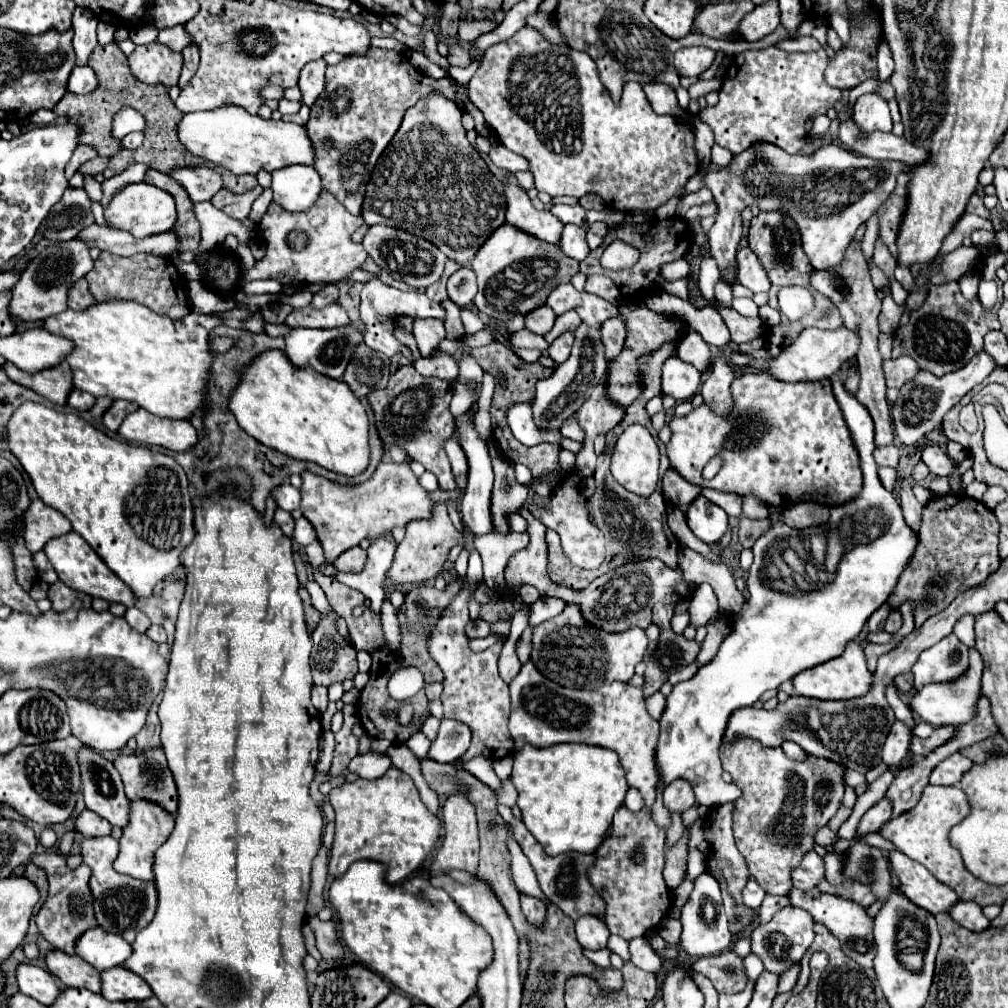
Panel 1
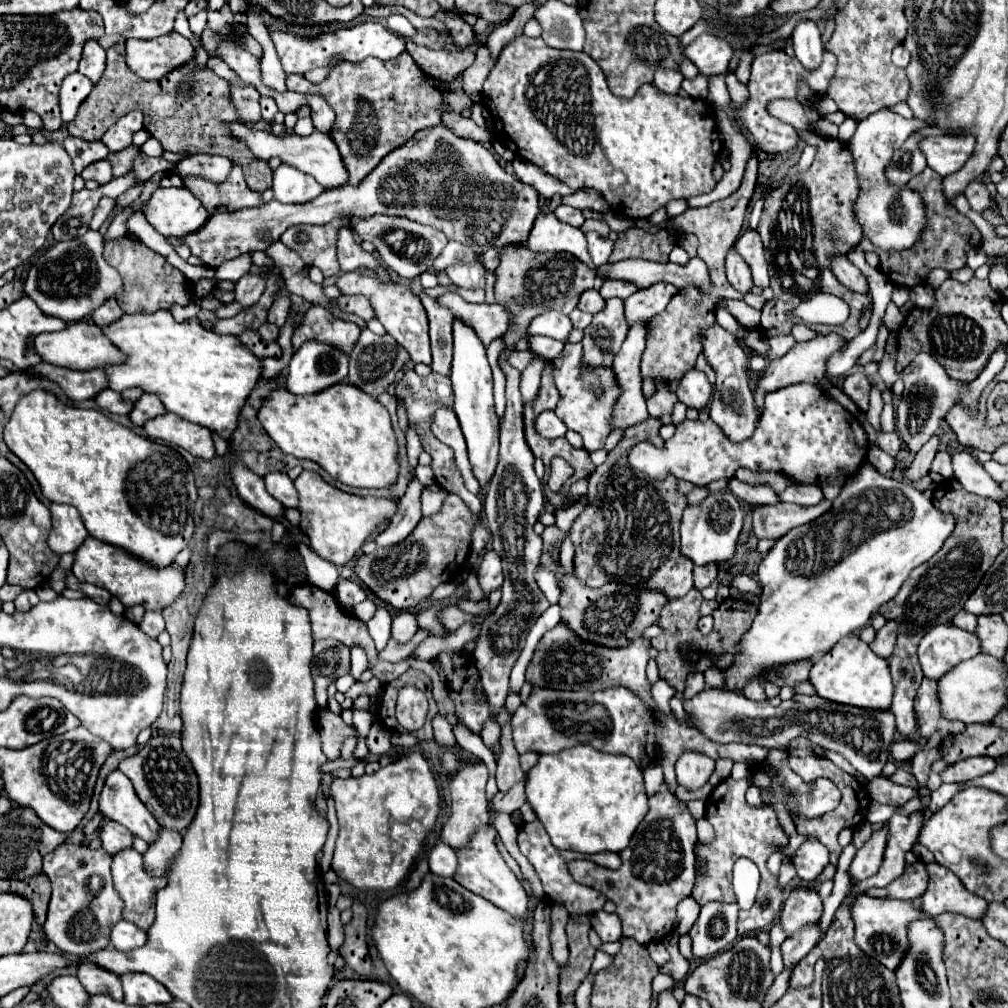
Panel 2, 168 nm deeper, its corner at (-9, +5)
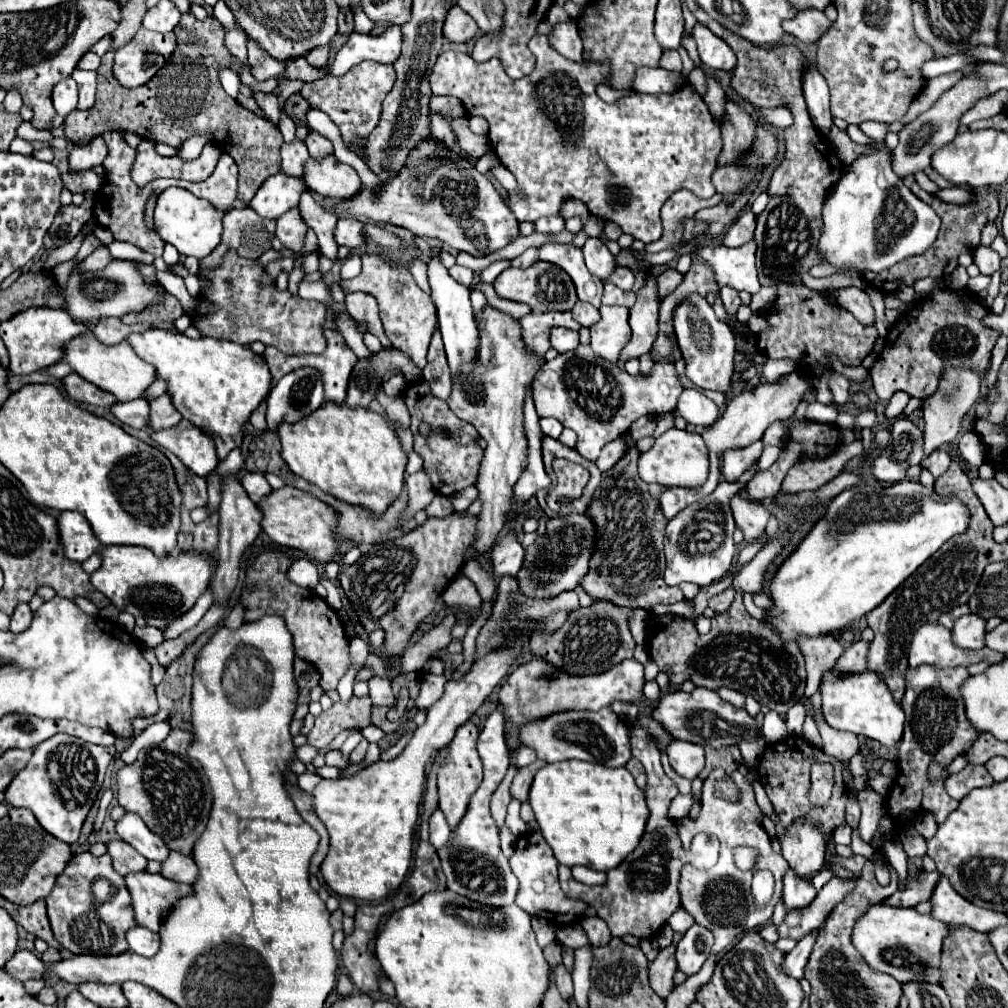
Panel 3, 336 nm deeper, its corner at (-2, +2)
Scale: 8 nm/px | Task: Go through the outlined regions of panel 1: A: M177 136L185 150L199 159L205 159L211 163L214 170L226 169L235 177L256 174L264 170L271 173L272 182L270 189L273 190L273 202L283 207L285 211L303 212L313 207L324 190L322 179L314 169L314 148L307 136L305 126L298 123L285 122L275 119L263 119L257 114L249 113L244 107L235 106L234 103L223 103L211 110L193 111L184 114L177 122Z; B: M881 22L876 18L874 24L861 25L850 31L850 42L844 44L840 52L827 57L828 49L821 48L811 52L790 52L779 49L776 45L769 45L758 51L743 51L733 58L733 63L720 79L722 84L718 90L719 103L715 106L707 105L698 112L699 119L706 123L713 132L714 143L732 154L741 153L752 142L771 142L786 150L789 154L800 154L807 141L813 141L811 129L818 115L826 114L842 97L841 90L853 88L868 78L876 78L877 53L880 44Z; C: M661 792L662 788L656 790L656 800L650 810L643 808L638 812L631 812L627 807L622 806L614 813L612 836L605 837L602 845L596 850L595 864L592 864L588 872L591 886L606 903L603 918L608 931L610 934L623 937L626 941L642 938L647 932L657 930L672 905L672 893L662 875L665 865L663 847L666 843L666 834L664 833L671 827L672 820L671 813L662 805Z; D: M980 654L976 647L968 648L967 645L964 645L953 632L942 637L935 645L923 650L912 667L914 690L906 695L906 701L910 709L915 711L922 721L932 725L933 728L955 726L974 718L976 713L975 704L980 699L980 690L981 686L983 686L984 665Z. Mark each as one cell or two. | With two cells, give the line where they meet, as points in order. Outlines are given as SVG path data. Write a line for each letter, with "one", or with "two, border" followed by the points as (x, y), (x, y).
A: two, border (312, 166), (295, 163), (283, 166), (271, 173)
B: two, border (831, 57), (823, 73), (824, 78), (840, 90)
C: two, border (650, 809), (653, 821), (664, 832)
D: two, border (968, 648), (969, 665), (963, 674), (948, 682), (930, 682), (914, 690)

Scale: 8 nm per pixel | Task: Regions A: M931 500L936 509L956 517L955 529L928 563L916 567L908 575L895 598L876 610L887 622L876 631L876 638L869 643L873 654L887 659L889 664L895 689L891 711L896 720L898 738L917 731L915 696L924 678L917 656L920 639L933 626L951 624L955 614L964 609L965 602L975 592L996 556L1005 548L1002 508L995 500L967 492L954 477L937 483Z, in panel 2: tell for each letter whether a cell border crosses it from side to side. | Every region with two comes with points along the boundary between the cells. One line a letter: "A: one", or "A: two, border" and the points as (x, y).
A: two, border (887, 621), (892, 619), (897, 624), (895, 644), (887, 659)

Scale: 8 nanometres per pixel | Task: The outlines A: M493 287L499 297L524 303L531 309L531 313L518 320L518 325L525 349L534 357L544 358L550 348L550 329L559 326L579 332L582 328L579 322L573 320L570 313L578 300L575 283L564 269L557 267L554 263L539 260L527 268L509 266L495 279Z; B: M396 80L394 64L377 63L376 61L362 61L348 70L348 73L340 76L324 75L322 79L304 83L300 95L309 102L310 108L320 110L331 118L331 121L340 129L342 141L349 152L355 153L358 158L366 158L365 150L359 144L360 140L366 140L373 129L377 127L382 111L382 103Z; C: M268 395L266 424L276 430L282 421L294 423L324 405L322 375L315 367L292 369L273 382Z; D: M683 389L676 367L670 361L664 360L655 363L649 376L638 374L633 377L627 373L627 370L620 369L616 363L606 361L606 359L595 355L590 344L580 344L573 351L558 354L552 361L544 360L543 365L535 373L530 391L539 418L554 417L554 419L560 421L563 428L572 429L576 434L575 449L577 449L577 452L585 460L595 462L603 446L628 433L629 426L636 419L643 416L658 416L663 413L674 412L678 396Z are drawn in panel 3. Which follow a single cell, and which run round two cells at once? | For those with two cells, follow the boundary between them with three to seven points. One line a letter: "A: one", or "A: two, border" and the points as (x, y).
A: two, border (569, 312), (567, 310), (530, 313)
B: one
C: one
D: one

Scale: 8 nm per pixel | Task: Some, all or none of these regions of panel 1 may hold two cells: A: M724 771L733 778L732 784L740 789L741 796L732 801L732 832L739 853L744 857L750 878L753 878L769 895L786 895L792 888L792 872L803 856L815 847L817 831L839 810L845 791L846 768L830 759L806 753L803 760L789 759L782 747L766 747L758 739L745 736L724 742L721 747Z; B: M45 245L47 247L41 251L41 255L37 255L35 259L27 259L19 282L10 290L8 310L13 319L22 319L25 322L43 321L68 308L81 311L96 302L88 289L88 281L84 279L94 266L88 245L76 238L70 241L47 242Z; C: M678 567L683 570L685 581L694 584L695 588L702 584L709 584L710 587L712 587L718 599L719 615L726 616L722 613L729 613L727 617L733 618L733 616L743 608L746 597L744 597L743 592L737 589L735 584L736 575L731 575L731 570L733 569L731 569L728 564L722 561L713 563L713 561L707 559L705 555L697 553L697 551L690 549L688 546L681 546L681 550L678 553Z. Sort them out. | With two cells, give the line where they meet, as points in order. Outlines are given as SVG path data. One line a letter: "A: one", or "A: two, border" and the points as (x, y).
A: one
B: two, border (83, 278), (79, 278), (67, 290), (66, 305), (68, 307)
C: one

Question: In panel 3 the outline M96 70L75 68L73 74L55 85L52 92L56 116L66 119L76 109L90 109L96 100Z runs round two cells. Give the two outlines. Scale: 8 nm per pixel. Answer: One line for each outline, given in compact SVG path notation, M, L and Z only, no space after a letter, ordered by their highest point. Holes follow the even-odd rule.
M75 68L71 77L78 85L78 108L82 110L90 109L96 100L96 70Z
M71 76L55 85L52 102L56 116L62 119L66 119L72 111L78 109L78 85Z

